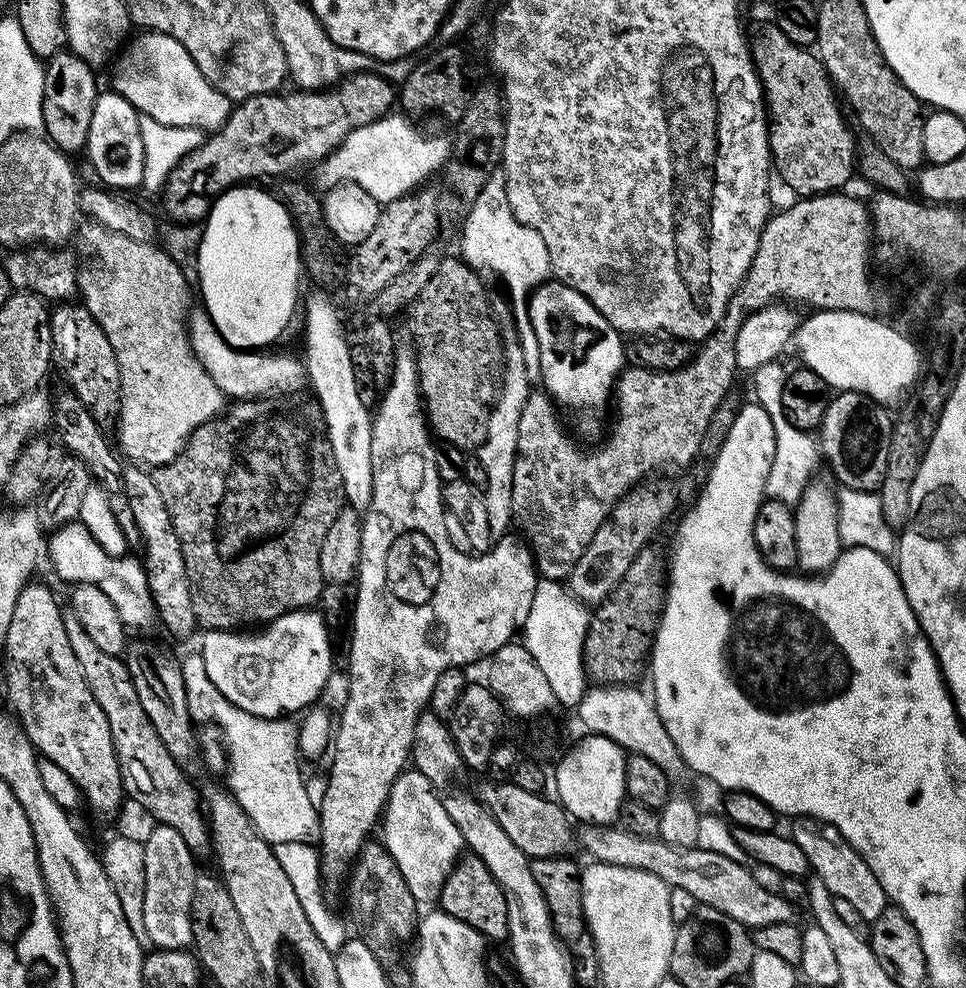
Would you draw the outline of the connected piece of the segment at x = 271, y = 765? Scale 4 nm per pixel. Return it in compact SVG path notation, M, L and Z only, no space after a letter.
M199 652L183 657L181 668L192 719L199 725L214 724L223 729L226 786L263 840L273 847L284 842L317 845L321 838L319 807L308 792L300 768L299 725L289 717L256 716L234 706L210 681Z

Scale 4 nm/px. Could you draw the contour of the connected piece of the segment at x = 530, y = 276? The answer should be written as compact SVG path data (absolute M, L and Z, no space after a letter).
M496 170L491 173L467 212L464 233L460 236L463 259L476 266L480 266L480 263L488 264L490 271L500 275L501 282L508 287L509 294L520 306L527 305L529 296L541 284L549 283L552 276L550 250L546 250L546 242L542 242L536 229L526 226L516 215L508 199L503 171Z

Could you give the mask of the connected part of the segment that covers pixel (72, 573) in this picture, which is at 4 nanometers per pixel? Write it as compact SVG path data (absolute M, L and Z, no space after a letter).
M79 522L62 525L56 531L53 531L46 540L46 556L52 559L52 568L64 580L69 580L69 585L93 584L98 586L98 590L102 590L102 594L106 594L106 598L110 598L110 602L114 602L114 606L118 610L118 618L122 618L124 627L129 630L135 628L148 628L153 623L157 623L156 603L150 594L150 586L148 585L148 576L144 573L143 563L139 559L136 560L135 555L125 554L122 556L111 556L94 540L90 534L90 530L84 524Z

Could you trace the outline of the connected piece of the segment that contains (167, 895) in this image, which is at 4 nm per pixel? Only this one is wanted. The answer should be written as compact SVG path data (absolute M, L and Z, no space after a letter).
M157 823L156 829L143 841L145 850L145 934L157 949L187 949L192 944L192 899L198 865L197 857L186 846L186 838L170 826Z

